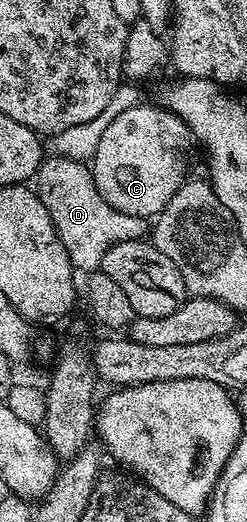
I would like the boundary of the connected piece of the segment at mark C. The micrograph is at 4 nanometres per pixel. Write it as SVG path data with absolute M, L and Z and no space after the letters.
M139 105L124 109L104 129L104 137L96 145L92 174L100 197L120 213L157 217L188 179L186 146L189 143L192 136L184 121L165 107Z

